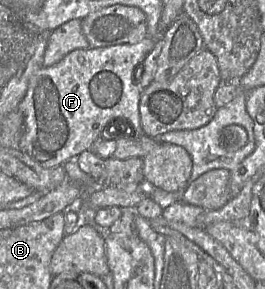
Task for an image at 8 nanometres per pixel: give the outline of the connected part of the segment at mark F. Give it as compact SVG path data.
M146 37L135 44L121 44L101 48L89 47L88 49L77 49L68 53L58 63L50 67L41 67L29 80L26 93L18 105L18 110L22 113L24 121L23 133L19 142L18 149L26 153L42 167L54 168L57 166L62 166L73 157L77 157L83 151L89 150L92 143L101 135L102 131L105 135L113 133L115 134L115 136L116 133L120 133L121 131L133 131L137 134L143 133L139 113L139 100L143 89L137 84L134 72L136 71L136 69L140 69L143 60L154 48L155 40L156 39L153 39L151 37Z

